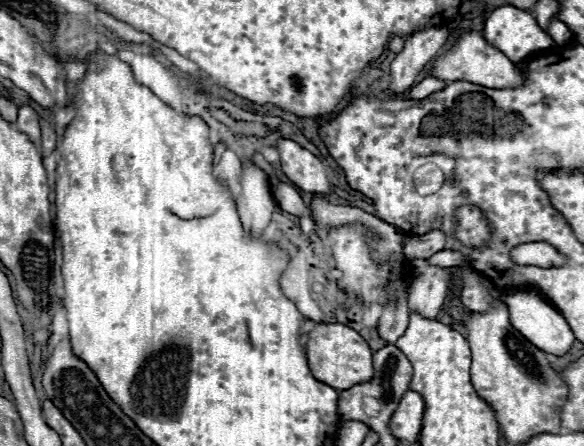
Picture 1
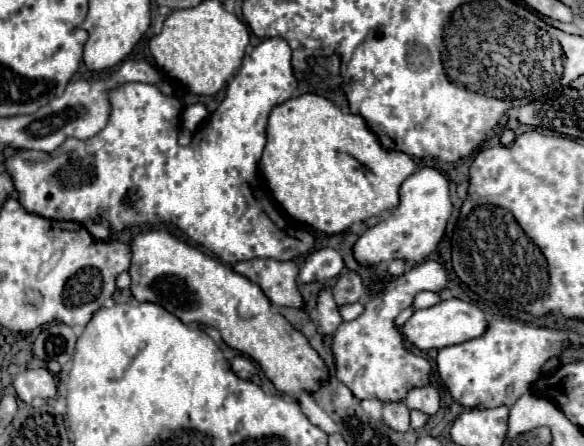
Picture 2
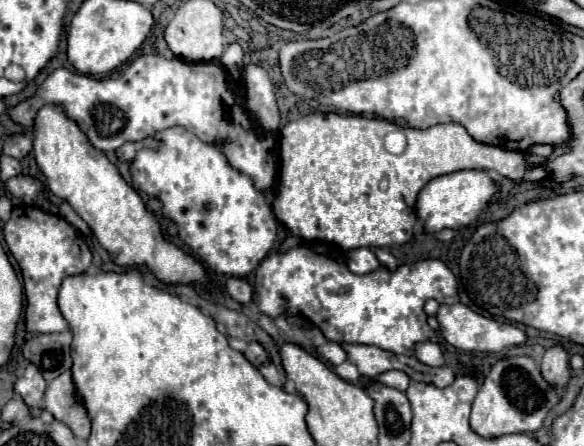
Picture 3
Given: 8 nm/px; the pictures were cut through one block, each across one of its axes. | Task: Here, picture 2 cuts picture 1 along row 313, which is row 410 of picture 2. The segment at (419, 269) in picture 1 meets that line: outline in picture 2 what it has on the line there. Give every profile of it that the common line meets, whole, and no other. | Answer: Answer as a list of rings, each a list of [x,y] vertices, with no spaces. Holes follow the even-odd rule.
[[[424,386],[424,388],[412,388],[406,398],[406,406],[410,410],[420,410],[428,416],[434,416],[440,410],[440,394],[434,386]]]

